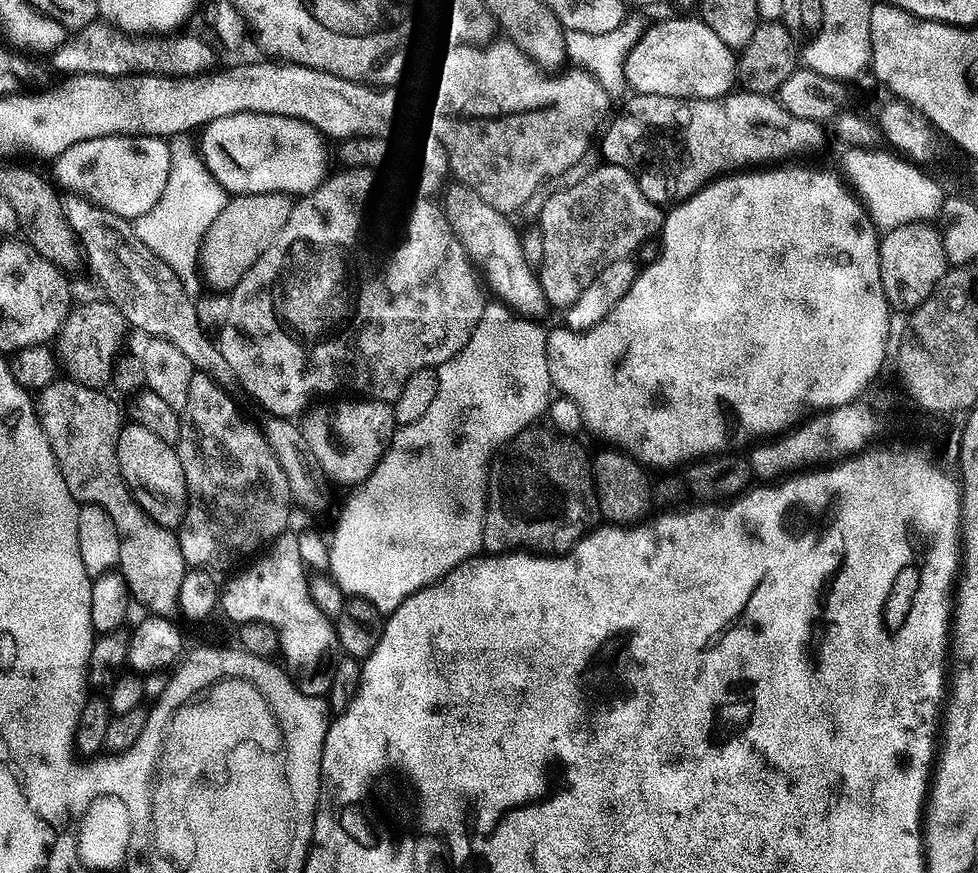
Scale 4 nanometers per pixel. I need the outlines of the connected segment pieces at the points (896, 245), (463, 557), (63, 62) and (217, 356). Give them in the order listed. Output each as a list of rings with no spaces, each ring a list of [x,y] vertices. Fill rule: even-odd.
[[[931,223],[898,226],[880,236],[882,290],[888,299],[889,309],[897,313],[911,314],[919,304],[926,302],[926,298],[930,298],[949,267],[946,252],[943,250],[941,229]]]
[[[489,303],[484,309],[484,317],[478,322],[472,336],[466,342],[463,350],[454,359],[447,360],[435,369],[436,377],[439,380],[440,389],[437,392],[434,402],[430,404],[430,410],[422,414],[414,422],[397,427],[396,434],[392,438],[392,444],[384,454],[384,459],[380,460],[376,469],[371,472],[366,479],[355,489],[356,492],[344,504],[344,510],[340,514],[340,521],[336,524],[336,529],[330,535],[328,553],[330,562],[327,571],[332,572],[336,579],[336,584],[345,593],[345,597],[360,596],[363,600],[368,600],[381,614],[390,614],[410,594],[422,590],[426,586],[435,584],[448,572],[452,572],[462,562],[471,560],[472,557],[481,555],[484,546],[484,511],[488,505],[488,481],[490,479],[490,465],[493,463],[492,455],[499,450],[503,444],[511,445],[521,433],[528,431],[537,423],[539,416],[543,417],[547,413],[548,405],[554,399],[554,389],[550,370],[548,369],[548,358],[546,356],[546,342],[548,332],[540,329],[535,319],[525,318],[512,311],[503,303]]]
[[[93,22],[75,29],[50,60],[60,74],[78,76],[199,76],[217,67],[216,52],[206,41],[176,35],[180,34],[117,34],[107,23]]]
[[[79,194],[63,197],[64,213],[82,245],[86,264],[104,287],[103,295],[115,304],[124,316],[125,325],[137,328],[148,338],[174,342],[186,358],[190,358],[193,369],[205,372],[212,380],[228,382],[233,379],[230,365],[222,358],[219,347],[207,336],[195,316],[196,300],[188,297],[185,281],[181,280],[154,250],[150,250],[136,237],[136,229],[129,221],[110,210],[100,208]]]

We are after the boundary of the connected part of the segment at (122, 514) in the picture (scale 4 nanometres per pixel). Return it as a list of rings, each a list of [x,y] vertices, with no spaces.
[[[57,378],[39,389],[34,400],[36,417],[46,434],[46,442],[50,442],[50,450],[54,450],[58,470],[66,478],[66,486],[70,486],[70,494],[80,504],[102,506],[114,518],[120,539],[118,571],[124,576],[129,597],[155,616],[172,618],[180,612],[180,591],[186,571],[180,537],[145,514],[126,486],[118,466],[122,408],[106,393],[82,386],[77,380]]]

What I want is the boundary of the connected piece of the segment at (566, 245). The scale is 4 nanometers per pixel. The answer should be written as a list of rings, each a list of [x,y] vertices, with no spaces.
[[[607,162],[601,163],[601,165],[601,168],[596,168],[593,172],[586,173],[577,184],[570,185],[569,188],[557,198],[556,205],[544,216],[546,234],[544,236],[544,272],[542,268],[542,283],[548,294],[549,303],[555,309],[558,307],[560,308],[559,310],[566,310],[571,304],[578,302],[578,298],[582,292],[586,290],[592,282],[597,280],[599,275],[602,274],[608,266],[619,260],[627,260],[635,257],[637,255],[635,252],[638,251],[651,236],[659,237],[664,227],[664,219],[666,217],[665,209],[661,207],[661,205],[656,204],[655,201],[640,188],[639,179],[632,169],[623,168],[617,164],[609,164]]]

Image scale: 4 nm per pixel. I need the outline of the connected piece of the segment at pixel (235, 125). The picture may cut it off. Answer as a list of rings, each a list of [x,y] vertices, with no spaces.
[[[262,112],[226,114],[222,118],[214,118],[214,122],[205,124],[199,136],[198,151],[204,157],[205,166],[229,194],[238,196],[259,192],[307,194],[314,191],[319,184],[324,183],[326,173],[329,171],[327,170],[328,152],[324,149],[325,137],[320,135],[313,124],[298,118]]]

